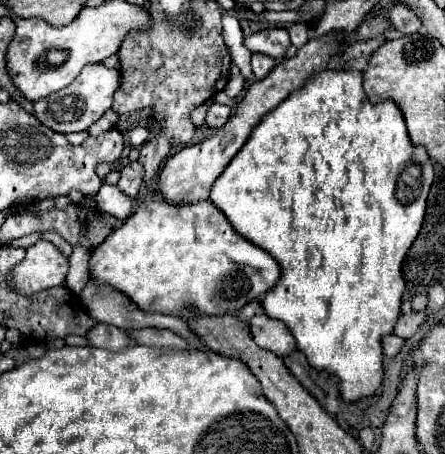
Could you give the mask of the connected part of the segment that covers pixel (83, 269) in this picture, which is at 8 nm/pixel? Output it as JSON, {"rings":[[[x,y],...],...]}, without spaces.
{"rings":[[[76,245],[76,259],[70,259],[70,271],[68,271],[68,279],[66,279],[66,287],[74,293],[80,293],[86,285],[86,281],[90,279],[90,251]]]}

